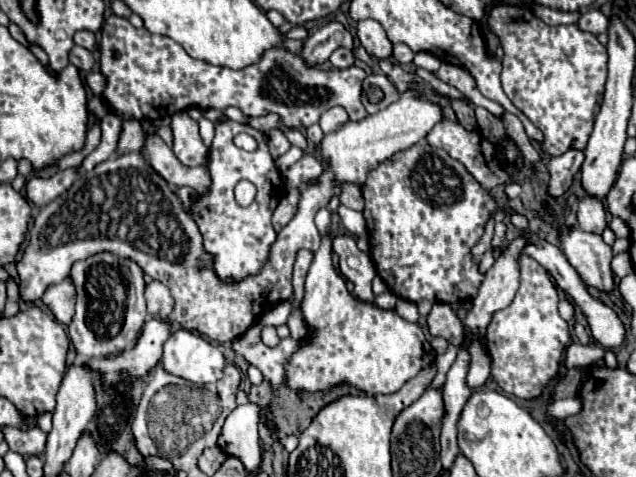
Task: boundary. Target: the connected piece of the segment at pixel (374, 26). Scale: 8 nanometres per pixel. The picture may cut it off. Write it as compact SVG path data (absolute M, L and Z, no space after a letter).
M373 19L359 21L357 23L357 37L369 55L375 55L377 59L391 57L391 41L387 39L385 29L377 21L373 21Z

